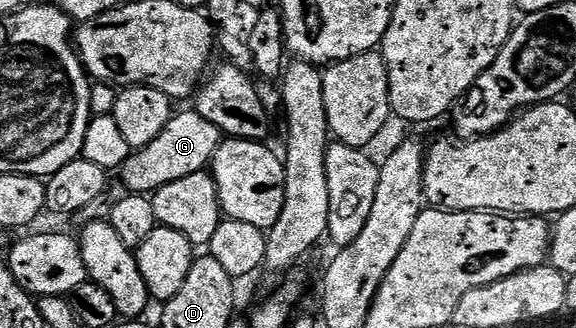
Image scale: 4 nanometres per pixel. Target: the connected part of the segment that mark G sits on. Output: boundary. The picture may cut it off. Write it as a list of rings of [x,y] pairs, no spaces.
[[[194,111],[177,112],[172,120],[166,123],[162,135],[154,139],[145,149],[138,149],[126,159],[126,163],[118,170],[119,180],[128,193],[151,195],[156,190],[166,187],[166,183],[174,183],[174,179],[182,179],[185,175],[205,172],[212,164],[214,151],[218,151],[222,134],[210,119],[202,119]]]

